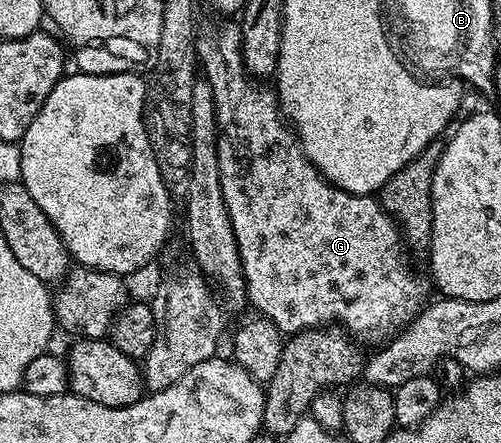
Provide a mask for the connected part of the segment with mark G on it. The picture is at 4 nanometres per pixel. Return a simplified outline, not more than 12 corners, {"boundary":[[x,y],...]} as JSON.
{"boundary":[[234,20],[197,27],[246,301],[385,344],[397,222],[306,158]]}

